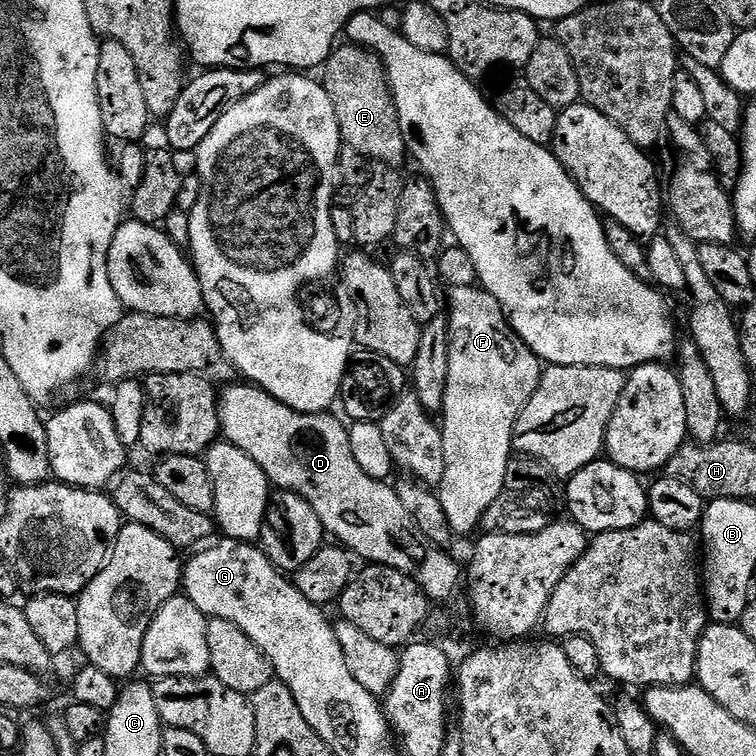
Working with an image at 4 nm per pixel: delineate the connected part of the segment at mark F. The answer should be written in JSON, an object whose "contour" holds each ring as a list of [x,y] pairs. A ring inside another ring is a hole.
{"contour":[[[479,286],[451,289],[446,296],[446,315],[448,318],[448,329],[450,330],[450,378],[446,378],[446,398],[444,399],[444,410],[442,413],[442,431],[444,433],[442,446],[446,446],[446,474],[442,474],[438,495],[442,502],[442,510],[446,510],[446,518],[450,518],[450,526],[453,533],[460,537],[470,535],[475,528],[479,529],[483,525],[484,515],[490,510],[494,498],[498,498],[504,492],[504,479],[506,478],[508,462],[514,456],[512,435],[514,434],[516,419],[522,414],[526,402],[530,402],[534,390],[540,385],[542,361],[539,356],[535,356],[532,353],[530,346],[526,346],[526,342],[522,342],[522,338],[508,323],[508,318],[504,314],[504,307],[498,302],[498,298],[494,298]]]}

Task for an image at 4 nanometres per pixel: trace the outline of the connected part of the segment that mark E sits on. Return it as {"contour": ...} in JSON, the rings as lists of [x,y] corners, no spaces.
{"contour":[[[344,42],[328,55],[322,65],[323,72],[322,83],[326,94],[330,94],[330,102],[334,102],[341,141],[354,149],[357,157],[377,160],[380,166],[400,166],[396,164],[406,160],[408,143],[402,132],[384,63],[361,44]]]}

